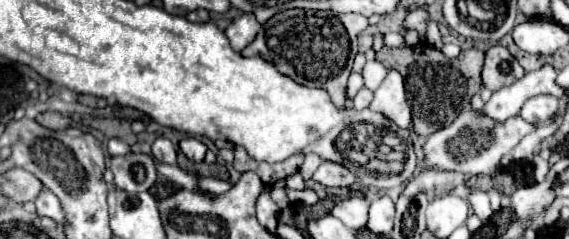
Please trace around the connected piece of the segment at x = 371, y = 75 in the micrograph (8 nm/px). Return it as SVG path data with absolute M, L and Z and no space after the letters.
M367 61L365 67L363 67L363 71L361 71L361 75L363 75L365 87L371 89L371 91L375 91L383 83L383 79L387 75L387 67L381 65L379 61Z

